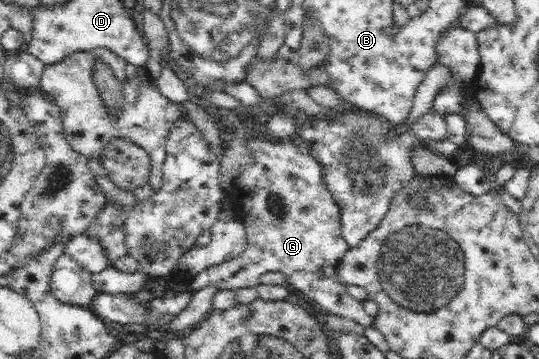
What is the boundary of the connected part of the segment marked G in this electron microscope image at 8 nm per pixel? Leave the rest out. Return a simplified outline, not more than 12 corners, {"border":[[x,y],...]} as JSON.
{"border":[[254,138],[237,181],[247,247],[190,289],[279,272],[335,318],[374,317],[340,275],[351,247],[320,166]]}

